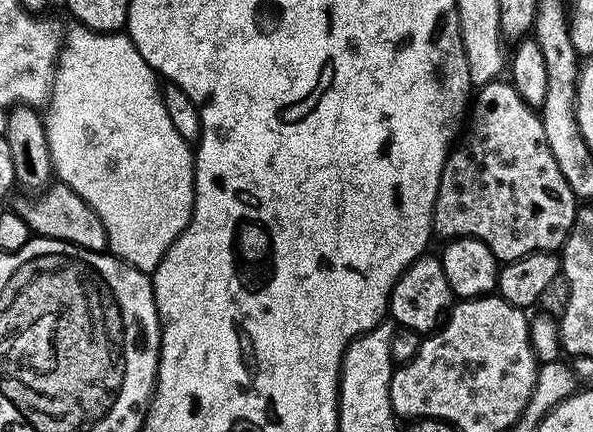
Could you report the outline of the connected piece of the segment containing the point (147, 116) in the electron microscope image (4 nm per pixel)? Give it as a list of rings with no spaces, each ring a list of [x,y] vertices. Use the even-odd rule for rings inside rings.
[[[73,26],[70,32],[68,29],[64,33],[61,59],[57,62],[57,77],[53,79],[53,90],[47,111],[43,116],[56,179],[71,190],[75,190],[75,194],[79,194],[79,198],[83,198],[83,202],[87,202],[87,206],[91,206],[91,210],[99,214],[107,230],[108,251],[117,259],[125,261],[129,267],[137,268],[146,274],[156,272],[163,258],[171,250],[171,246],[187,230],[193,217],[193,207],[197,197],[197,161],[194,149],[189,142],[179,136],[179,131],[172,125],[167,106],[162,98],[163,88],[161,84],[157,85],[157,80],[159,81],[158,73],[154,72],[153,67],[145,61],[143,54],[139,54],[139,50],[128,35],[92,32],[90,28],[84,26]]]

